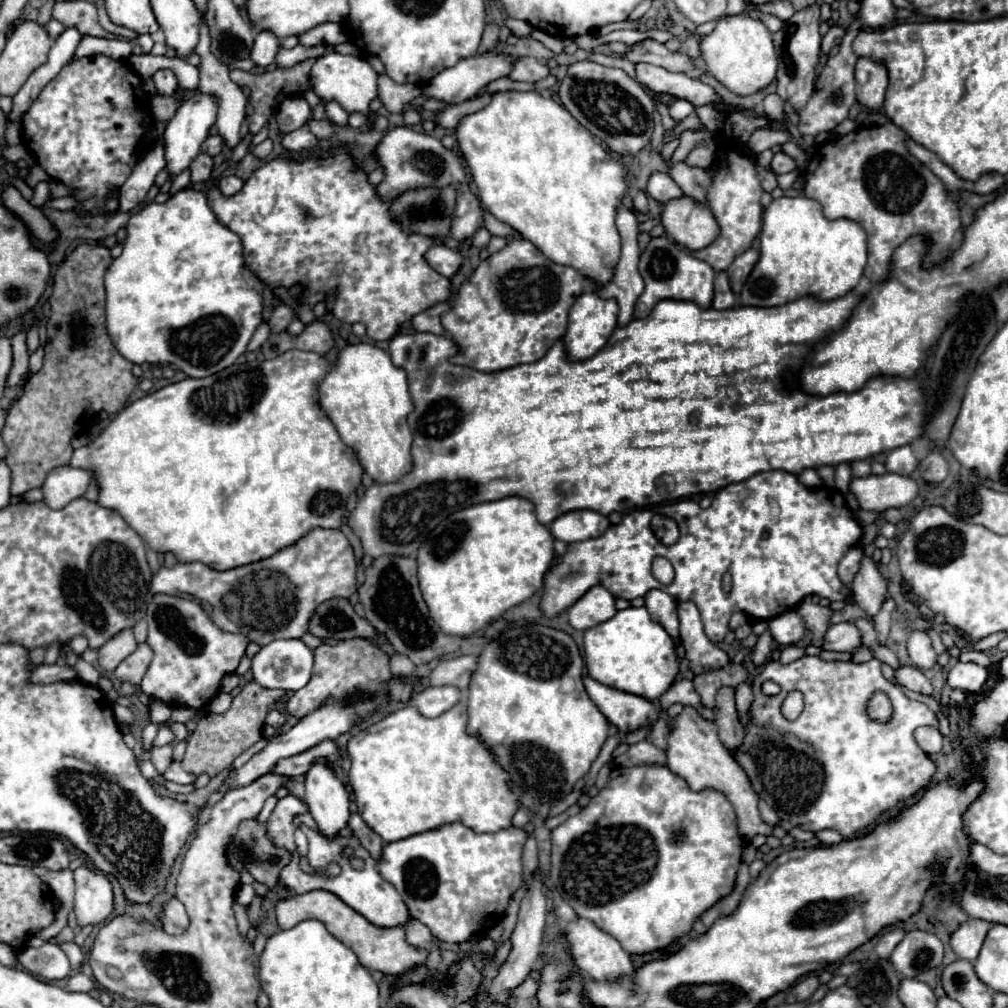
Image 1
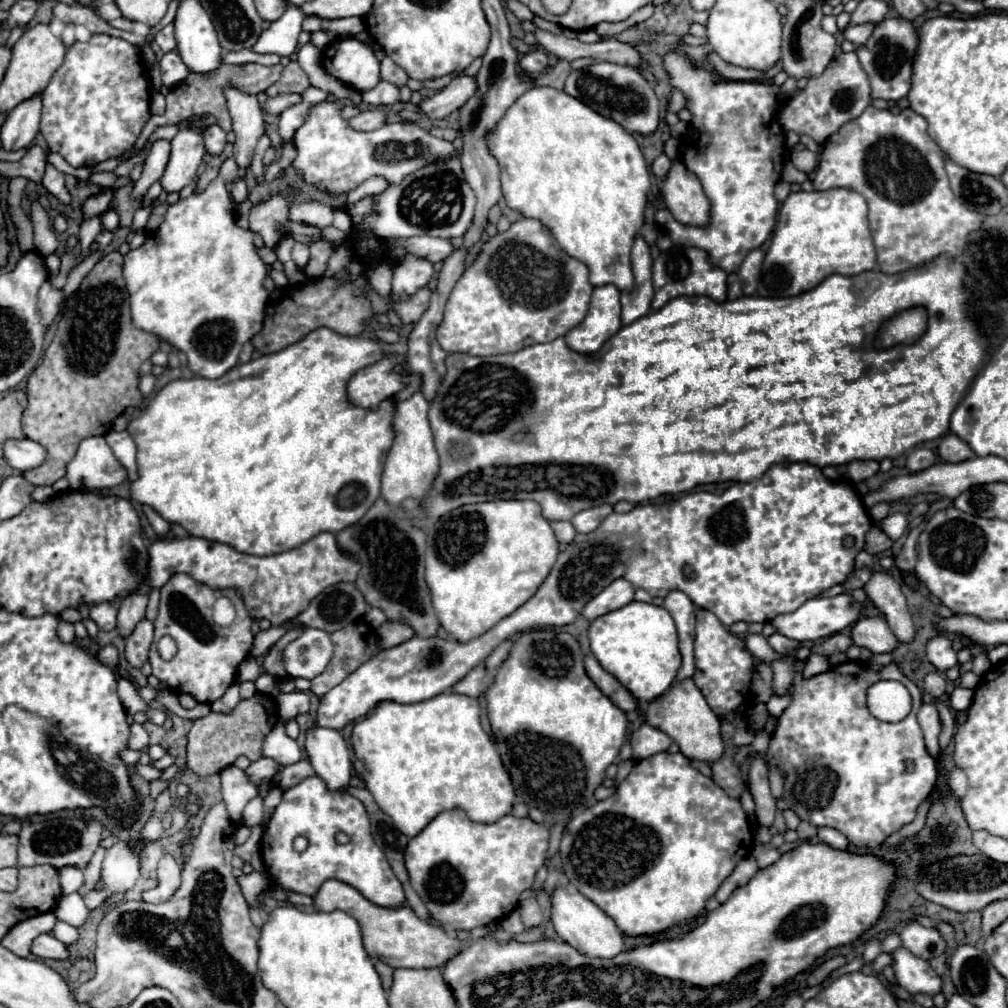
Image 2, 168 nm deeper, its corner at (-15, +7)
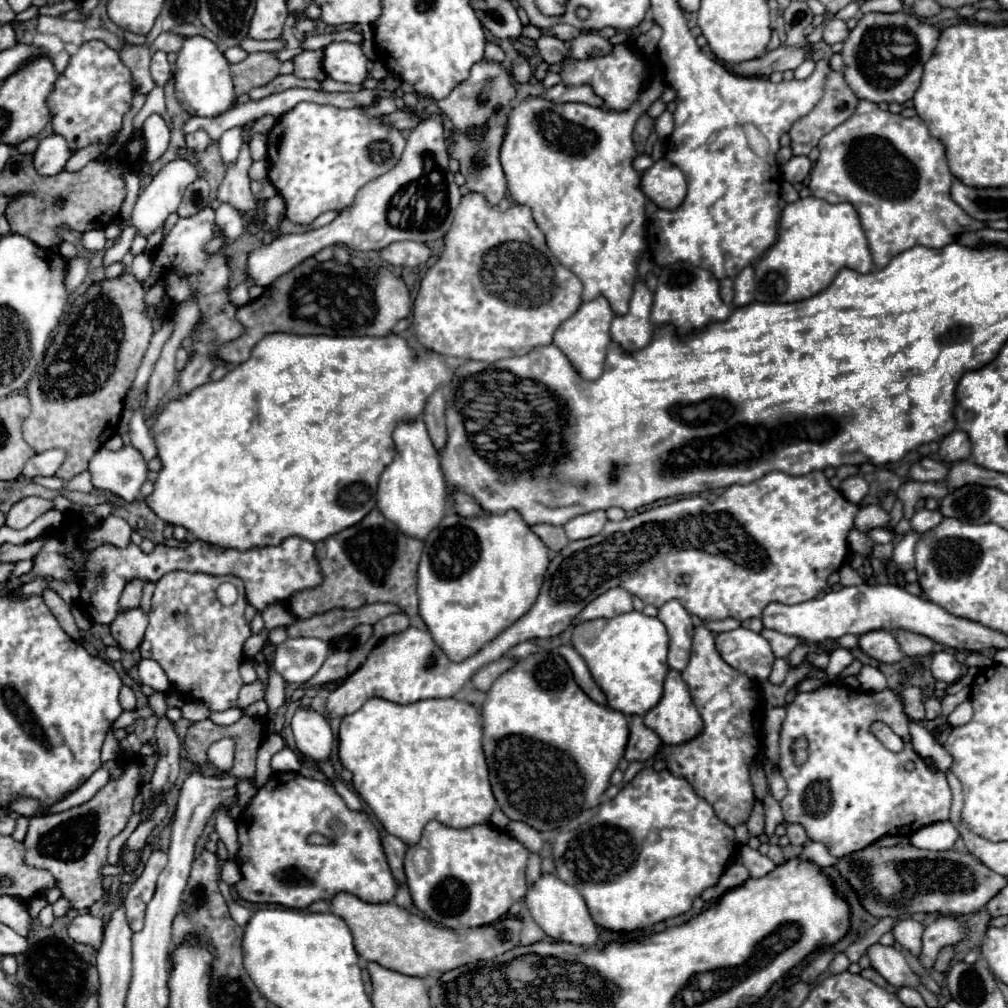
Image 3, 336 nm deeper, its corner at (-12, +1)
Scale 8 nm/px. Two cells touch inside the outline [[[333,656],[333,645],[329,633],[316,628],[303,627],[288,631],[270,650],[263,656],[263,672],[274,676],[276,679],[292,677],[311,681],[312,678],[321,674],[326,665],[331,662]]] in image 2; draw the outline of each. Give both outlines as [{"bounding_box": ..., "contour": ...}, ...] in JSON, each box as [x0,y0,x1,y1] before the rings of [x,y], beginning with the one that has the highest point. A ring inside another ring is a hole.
[{"bounding_box":[282,627,333,681],"contour":[[[303,627],[298,638],[291,640],[282,653],[287,676],[311,681],[331,662],[333,645],[329,633],[316,628]]]},{"bounding_box":[263,629,301,679],"contour":[[[295,629],[288,631],[270,650],[263,656],[263,672],[274,676],[276,679],[287,678],[286,669],[284,669],[282,661],[282,653],[284,647],[288,645],[291,640],[298,638],[298,635],[301,634],[301,629]]]}]

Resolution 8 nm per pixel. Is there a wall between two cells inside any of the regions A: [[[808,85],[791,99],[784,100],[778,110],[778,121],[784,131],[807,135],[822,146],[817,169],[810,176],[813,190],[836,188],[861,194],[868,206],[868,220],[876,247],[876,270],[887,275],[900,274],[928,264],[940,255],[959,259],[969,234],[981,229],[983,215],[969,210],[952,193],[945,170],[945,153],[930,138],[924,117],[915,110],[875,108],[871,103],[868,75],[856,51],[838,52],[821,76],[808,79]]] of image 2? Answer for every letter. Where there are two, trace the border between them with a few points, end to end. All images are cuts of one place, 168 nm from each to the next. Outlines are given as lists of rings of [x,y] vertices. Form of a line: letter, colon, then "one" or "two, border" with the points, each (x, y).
A: two, border (871, 105), (868, 105), (855, 118), (845, 122), (821, 145)

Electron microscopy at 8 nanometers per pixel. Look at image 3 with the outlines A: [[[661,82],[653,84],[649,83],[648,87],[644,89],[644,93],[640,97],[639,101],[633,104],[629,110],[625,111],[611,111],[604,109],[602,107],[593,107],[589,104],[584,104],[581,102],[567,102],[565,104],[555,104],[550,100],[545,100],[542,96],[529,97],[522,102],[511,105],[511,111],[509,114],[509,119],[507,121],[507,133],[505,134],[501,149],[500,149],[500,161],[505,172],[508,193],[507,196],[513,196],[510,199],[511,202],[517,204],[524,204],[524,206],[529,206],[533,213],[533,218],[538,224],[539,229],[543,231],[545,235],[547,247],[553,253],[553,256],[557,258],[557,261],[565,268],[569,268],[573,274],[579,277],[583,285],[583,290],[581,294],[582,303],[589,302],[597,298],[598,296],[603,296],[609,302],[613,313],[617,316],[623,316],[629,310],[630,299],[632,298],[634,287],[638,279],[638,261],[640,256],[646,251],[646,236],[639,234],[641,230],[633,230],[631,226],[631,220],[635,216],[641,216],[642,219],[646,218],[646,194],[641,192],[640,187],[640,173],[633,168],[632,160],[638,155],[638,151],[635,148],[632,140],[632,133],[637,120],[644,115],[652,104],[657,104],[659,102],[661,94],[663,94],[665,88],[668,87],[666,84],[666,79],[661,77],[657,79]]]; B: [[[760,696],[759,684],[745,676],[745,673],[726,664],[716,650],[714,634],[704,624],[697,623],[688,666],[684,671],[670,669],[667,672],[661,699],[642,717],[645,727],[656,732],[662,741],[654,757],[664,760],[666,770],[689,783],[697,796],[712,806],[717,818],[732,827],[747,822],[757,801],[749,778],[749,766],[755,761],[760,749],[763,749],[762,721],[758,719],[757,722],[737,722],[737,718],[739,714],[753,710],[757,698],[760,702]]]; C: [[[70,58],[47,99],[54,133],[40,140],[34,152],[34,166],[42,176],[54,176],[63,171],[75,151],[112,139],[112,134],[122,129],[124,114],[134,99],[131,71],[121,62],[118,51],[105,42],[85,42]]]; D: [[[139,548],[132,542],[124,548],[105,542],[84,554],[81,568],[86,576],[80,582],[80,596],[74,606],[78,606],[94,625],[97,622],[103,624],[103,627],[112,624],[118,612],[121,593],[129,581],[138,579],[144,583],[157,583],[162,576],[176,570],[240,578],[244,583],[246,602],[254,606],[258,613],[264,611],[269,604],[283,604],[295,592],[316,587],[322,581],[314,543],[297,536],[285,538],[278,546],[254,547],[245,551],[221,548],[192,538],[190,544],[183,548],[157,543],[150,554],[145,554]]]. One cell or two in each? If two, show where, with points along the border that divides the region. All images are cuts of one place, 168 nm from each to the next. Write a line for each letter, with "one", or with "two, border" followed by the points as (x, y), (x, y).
A: one
B: two, border (680, 671), (702, 720), (702, 728), (686, 741), (662, 744)
C: two, border (54, 133), (59, 133), (75, 150)
D: one

